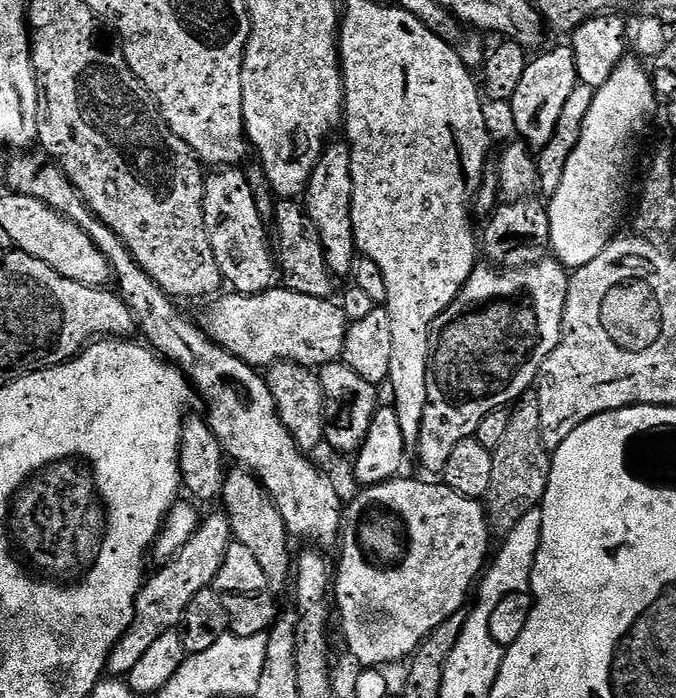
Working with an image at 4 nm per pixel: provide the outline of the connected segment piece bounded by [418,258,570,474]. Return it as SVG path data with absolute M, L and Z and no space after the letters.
M545 258L539 260L537 264L529 264L522 268L511 270L501 270L496 266L477 266L470 274L466 286L454 298L454 302L445 312L442 313L432 324L432 356L428 360L428 385L426 386L426 410L422 414L422 434L418 451L420 451L420 464L428 472L443 473L446 462L450 462L450 454L454 451L454 446L463 440L471 440L476 435L482 418L490 414L490 410L498 410L511 405L520 399L525 392L529 391L537 383L540 367L546 362L548 355L558 346L560 341L560 331L562 330L562 318L566 310L566 294L568 293L568 281L570 279L569 269L565 268L559 260L555 258Z

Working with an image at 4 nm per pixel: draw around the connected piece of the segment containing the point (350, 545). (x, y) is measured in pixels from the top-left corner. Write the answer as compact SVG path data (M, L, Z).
M404 479L387 480L381 484L375 484L360 490L360 493L353 498L352 504L350 500L344 513L344 526L340 533L338 545L340 565L337 568L335 565L334 568L334 604L335 607L336 604L340 607L340 628L344 631L344 640L348 643L348 652L364 668L385 666L384 664L392 664L395 660L405 659L404 661L407 661L439 624L449 623L455 617L452 615L463 606L468 591L470 591L470 596L474 585L481 579L486 568L486 561L490 556L490 548L488 552L490 521L486 515L485 505L480 500L466 498L443 482L427 484L424 480Z

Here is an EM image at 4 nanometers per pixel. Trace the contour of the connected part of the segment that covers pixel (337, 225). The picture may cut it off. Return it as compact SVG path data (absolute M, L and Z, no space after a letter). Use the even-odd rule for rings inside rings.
M332 142L325 147L320 160L314 166L308 179L308 190L302 197L302 203L310 218L318 226L322 238L322 250L326 254L326 266L333 277L351 277L352 267L358 255L354 242L352 225L352 175L350 174L350 150L347 143Z

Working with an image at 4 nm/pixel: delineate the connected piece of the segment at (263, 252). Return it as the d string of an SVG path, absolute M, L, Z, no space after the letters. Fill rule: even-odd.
M233 166L216 170L204 182L204 221L208 241L214 250L214 262L218 266L225 285L232 292L253 296L273 287L278 276L274 252L270 247L270 232L264 229L265 217L258 214L258 202L254 190L250 190L247 175Z

